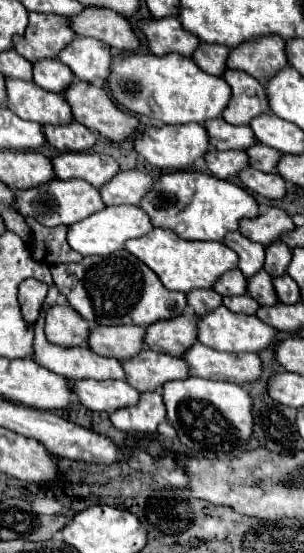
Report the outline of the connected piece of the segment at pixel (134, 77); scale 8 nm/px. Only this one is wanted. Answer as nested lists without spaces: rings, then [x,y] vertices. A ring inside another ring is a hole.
[[[135,52],[121,62],[113,62],[107,86],[117,106],[145,116],[149,112],[151,118],[165,124],[205,124],[207,120],[221,118],[231,96],[231,88],[221,76],[201,72],[191,58],[179,54],[153,56]]]

